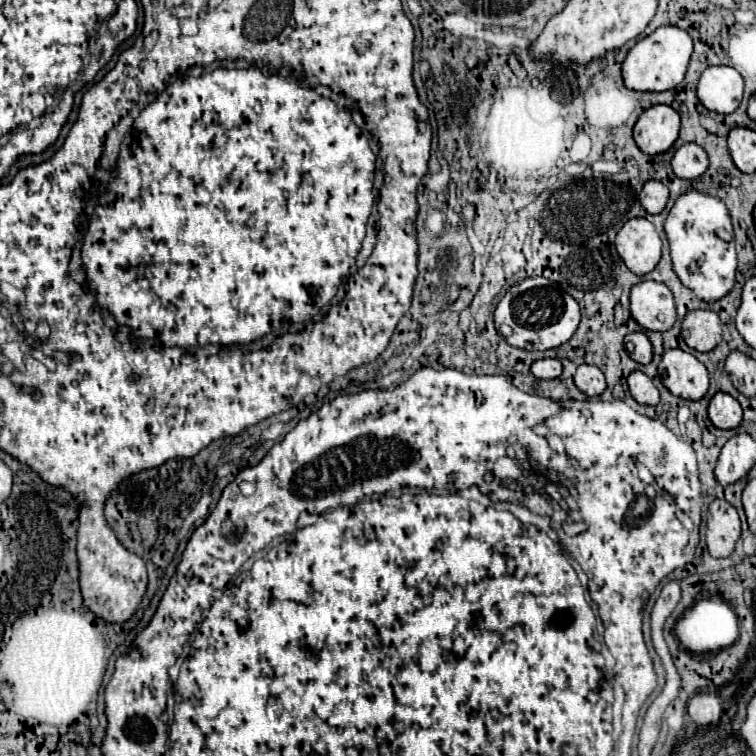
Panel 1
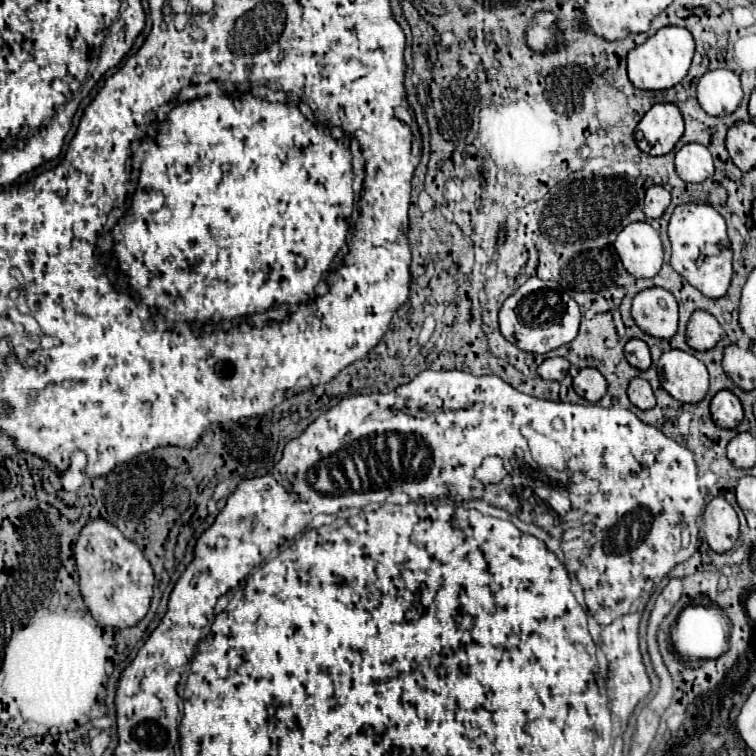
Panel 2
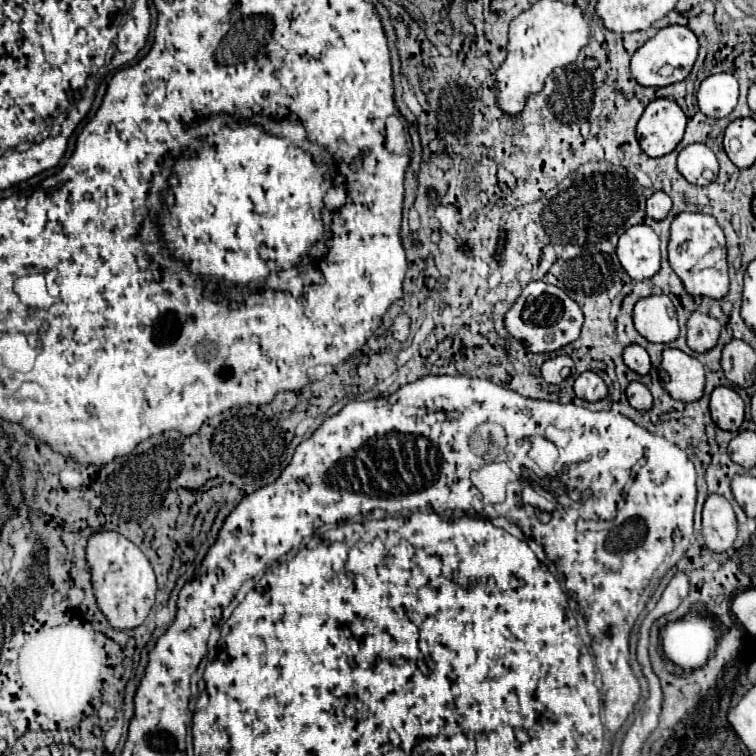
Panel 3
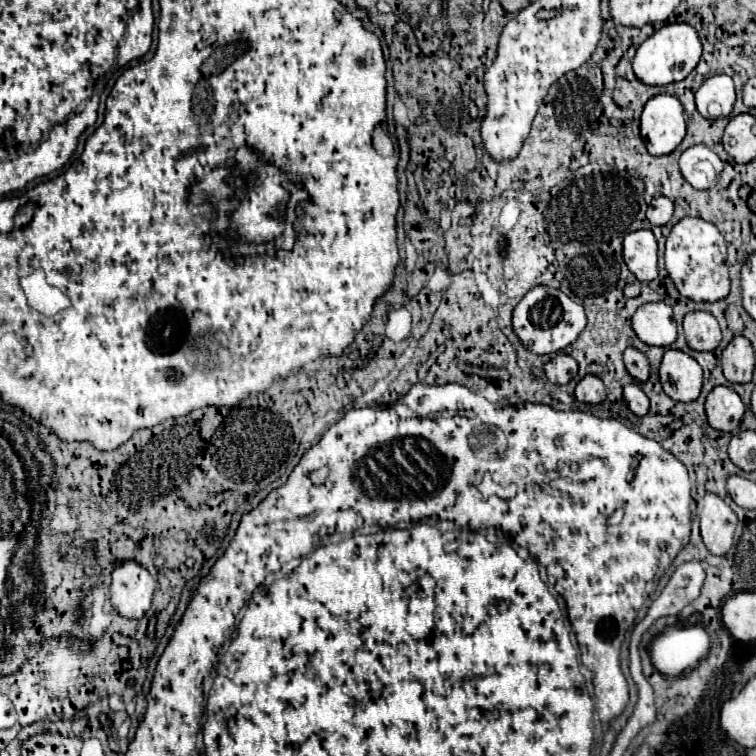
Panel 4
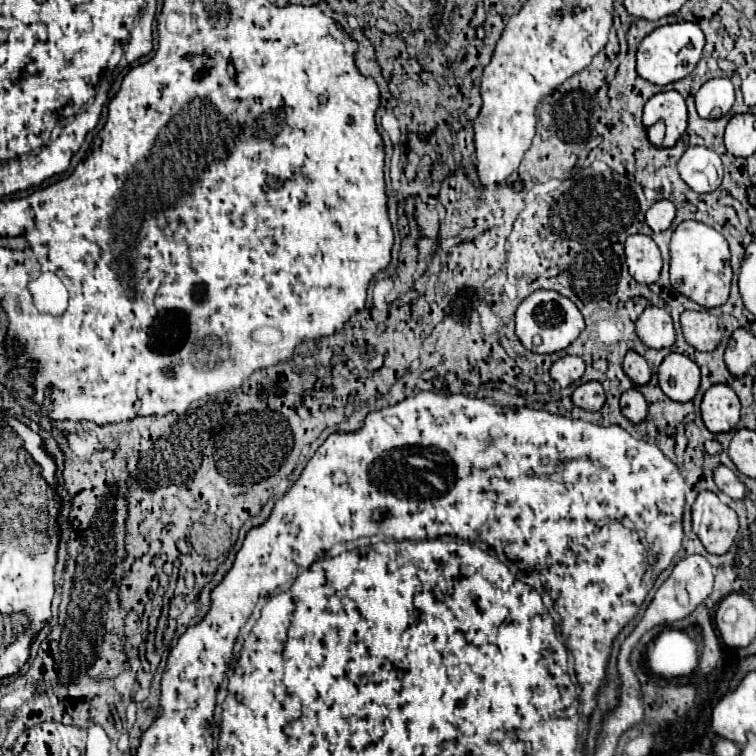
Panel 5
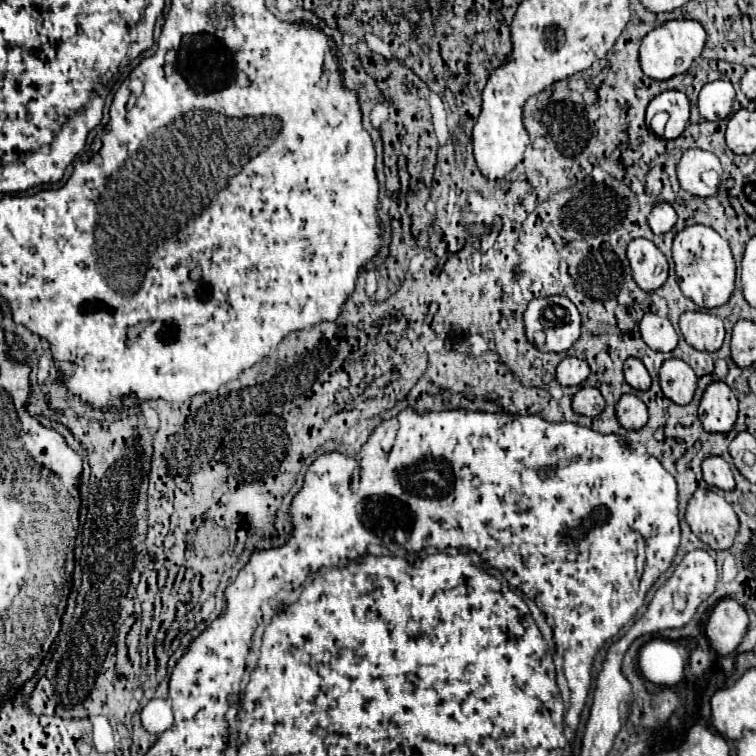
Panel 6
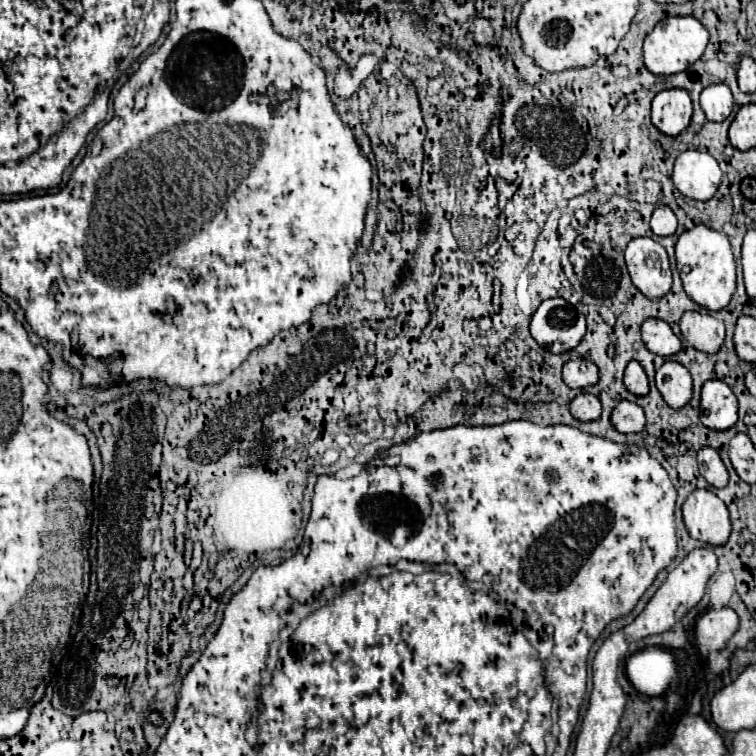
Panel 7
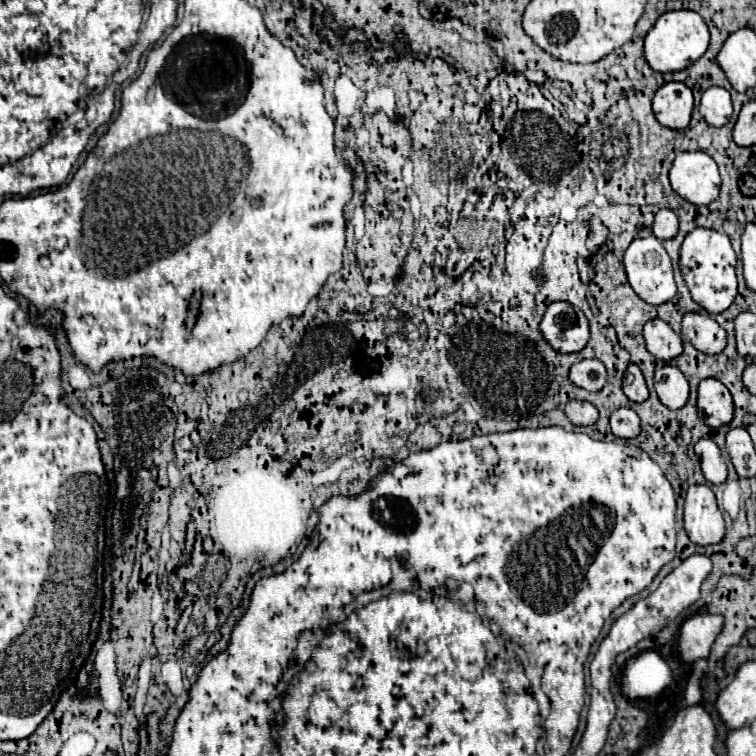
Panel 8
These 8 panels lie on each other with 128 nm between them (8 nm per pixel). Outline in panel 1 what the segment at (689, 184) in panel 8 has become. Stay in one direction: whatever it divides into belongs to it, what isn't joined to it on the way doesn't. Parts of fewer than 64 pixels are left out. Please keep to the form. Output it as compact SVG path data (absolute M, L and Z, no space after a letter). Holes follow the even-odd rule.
M684 144L674 152L672 170L678 178L694 180L708 170L708 154L698 144Z

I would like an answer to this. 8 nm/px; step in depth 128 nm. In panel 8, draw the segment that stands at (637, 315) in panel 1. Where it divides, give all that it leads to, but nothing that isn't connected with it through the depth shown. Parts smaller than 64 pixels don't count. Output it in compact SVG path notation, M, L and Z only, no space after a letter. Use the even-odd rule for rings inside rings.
M650 320L644 326L644 340L648 352L660 360L672 360L682 354L682 338L664 320Z

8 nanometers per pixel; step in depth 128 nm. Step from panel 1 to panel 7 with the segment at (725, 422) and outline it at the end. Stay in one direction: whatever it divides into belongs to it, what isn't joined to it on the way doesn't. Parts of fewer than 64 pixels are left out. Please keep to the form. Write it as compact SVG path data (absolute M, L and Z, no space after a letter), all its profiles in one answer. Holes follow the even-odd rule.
M708 380L702 386L700 420L706 428L728 430L738 420L738 404L734 392L722 380Z

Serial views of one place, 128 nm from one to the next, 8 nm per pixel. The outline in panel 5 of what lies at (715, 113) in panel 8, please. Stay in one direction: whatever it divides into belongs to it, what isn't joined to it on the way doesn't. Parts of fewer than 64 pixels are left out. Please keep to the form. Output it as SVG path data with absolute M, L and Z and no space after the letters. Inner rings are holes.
M728 78L708 80L696 94L696 110L700 118L710 118L714 108L720 108L722 114L728 114L734 104L734 86Z

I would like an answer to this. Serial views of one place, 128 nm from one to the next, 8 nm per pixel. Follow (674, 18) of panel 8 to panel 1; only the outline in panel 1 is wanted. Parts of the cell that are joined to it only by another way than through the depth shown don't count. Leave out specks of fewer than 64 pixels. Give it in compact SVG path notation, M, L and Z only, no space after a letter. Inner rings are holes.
M660 26L650 36L636 42L636 46L626 54L622 64L624 84L630 90L648 90L648 92L662 92L670 90L684 80L688 60L692 54L692 38L688 32L676 26Z

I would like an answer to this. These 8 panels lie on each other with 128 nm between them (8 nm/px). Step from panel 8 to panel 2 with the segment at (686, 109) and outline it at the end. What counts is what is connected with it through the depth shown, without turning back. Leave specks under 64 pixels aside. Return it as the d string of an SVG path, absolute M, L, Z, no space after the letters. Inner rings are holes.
M654 104L636 126L638 148L650 156L668 154L684 134L684 120L676 104Z

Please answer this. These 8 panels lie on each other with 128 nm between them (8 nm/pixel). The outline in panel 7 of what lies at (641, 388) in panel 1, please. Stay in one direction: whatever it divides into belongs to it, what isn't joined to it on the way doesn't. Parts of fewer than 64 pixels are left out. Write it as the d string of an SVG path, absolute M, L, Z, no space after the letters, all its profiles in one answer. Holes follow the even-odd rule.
M622 400L612 410L612 424L622 434L636 434L636 432L642 432L644 424L646 424L646 418L644 418L644 412L638 404Z

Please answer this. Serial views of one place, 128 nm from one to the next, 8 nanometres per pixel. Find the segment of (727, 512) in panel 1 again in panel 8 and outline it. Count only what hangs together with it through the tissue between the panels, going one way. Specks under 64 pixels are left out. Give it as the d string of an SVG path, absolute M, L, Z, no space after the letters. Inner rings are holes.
M692 484L688 488L684 504L684 528L688 538L698 546L718 544L724 538L724 518L710 486Z

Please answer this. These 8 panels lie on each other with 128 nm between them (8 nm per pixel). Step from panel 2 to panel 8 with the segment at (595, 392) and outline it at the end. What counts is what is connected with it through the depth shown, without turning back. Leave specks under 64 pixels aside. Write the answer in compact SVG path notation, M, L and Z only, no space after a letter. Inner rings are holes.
M570 400L564 408L568 420L576 426L590 426L598 420L598 410L590 402L580 402L580 400Z

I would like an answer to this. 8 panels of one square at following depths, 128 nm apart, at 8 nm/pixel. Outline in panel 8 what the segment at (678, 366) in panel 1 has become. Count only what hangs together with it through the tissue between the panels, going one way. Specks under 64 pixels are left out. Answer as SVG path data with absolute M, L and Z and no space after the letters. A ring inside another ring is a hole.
M664 364L658 368L654 376L654 388L660 402L670 410L682 408L688 400L688 380L676 366Z

